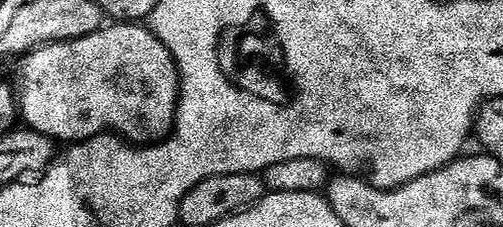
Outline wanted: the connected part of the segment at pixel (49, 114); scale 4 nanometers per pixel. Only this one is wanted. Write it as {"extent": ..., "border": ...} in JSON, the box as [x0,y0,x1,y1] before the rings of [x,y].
{"extent":[16,22,178,146],"border":[[[114,22],[103,27],[102,31],[92,34],[88,38],[69,40],[59,44],[45,44],[43,48],[35,48],[33,52],[26,53],[17,61],[18,84],[16,83],[16,104],[20,109],[20,120],[31,132],[38,132],[42,136],[48,136],[55,142],[81,142],[91,140],[94,136],[103,135],[107,130],[117,134],[123,140],[135,146],[149,146],[166,139],[174,130],[174,115],[178,109],[178,67],[164,42],[149,27],[138,22]]]}

